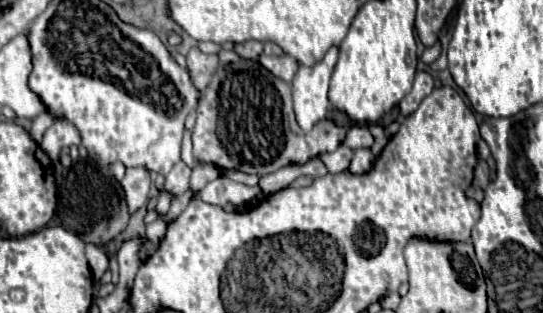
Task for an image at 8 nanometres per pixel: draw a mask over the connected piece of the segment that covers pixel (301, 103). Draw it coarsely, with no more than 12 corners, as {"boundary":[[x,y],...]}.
{"boundary":[[331,47],[293,79],[293,107],[309,131],[329,109],[329,79],[339,49]]}

